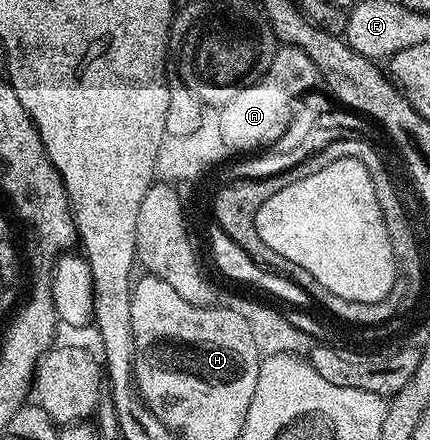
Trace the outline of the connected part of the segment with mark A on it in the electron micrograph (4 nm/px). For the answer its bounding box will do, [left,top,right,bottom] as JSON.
[219,48,320,155]

